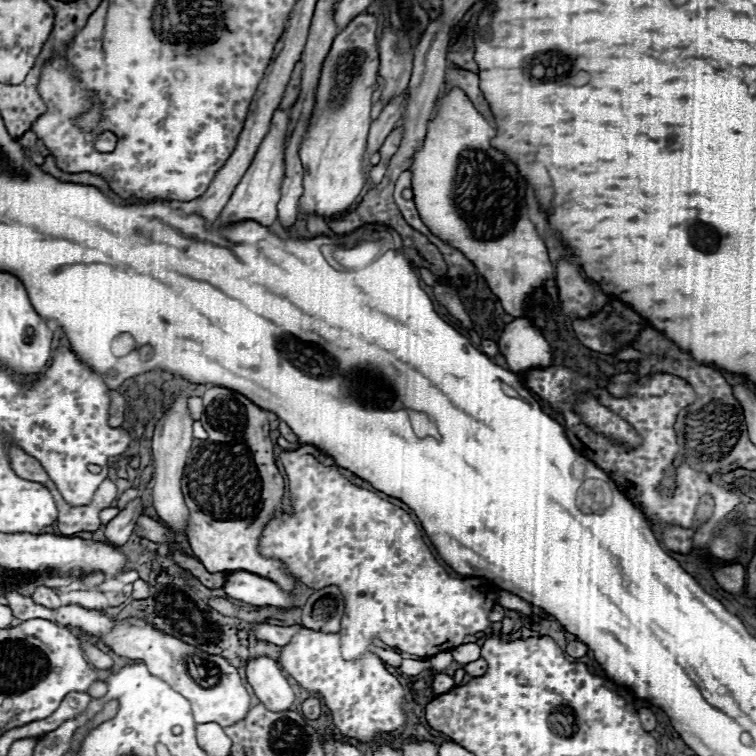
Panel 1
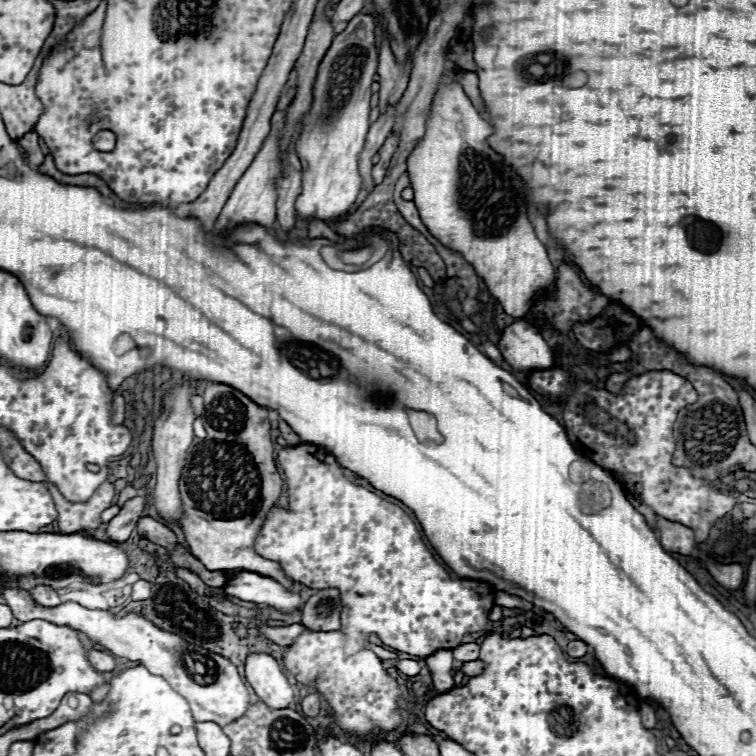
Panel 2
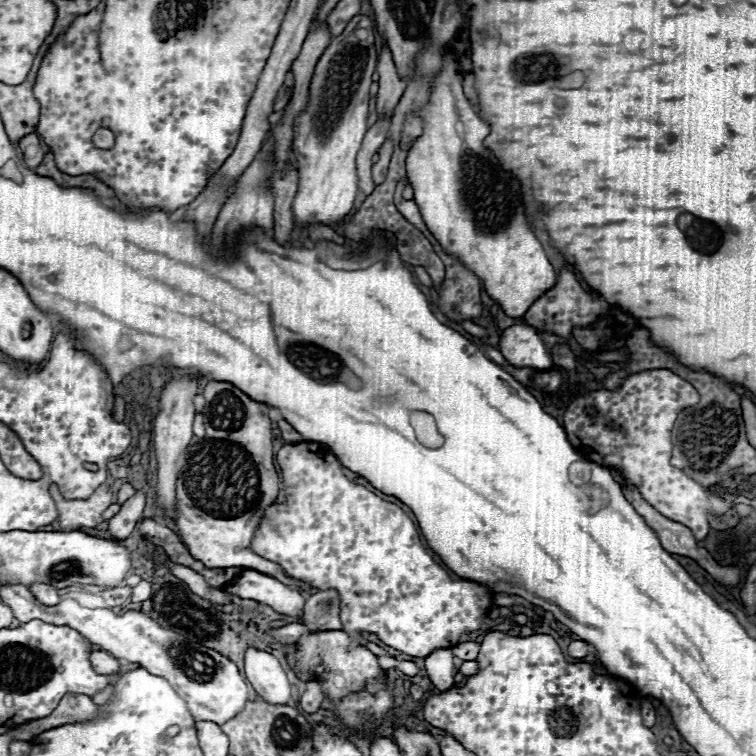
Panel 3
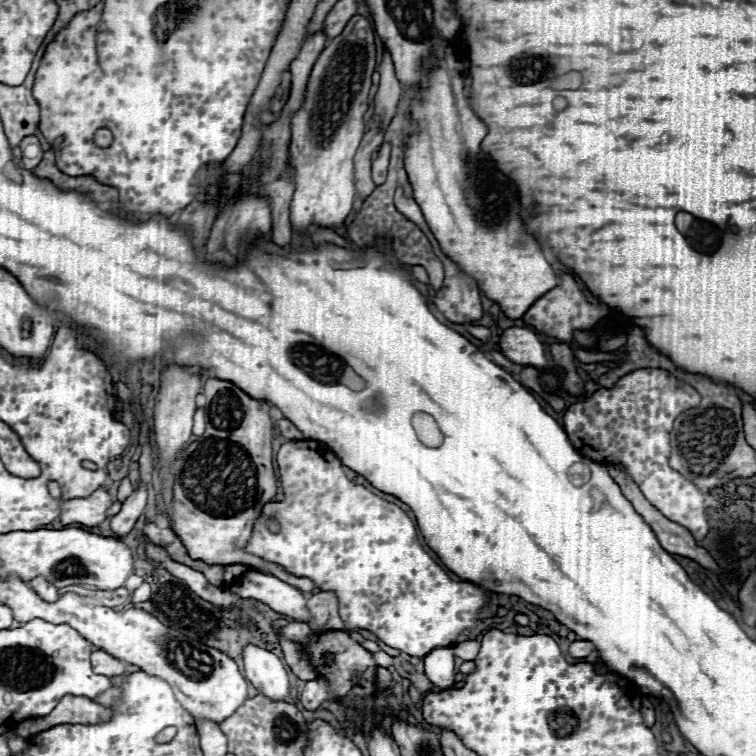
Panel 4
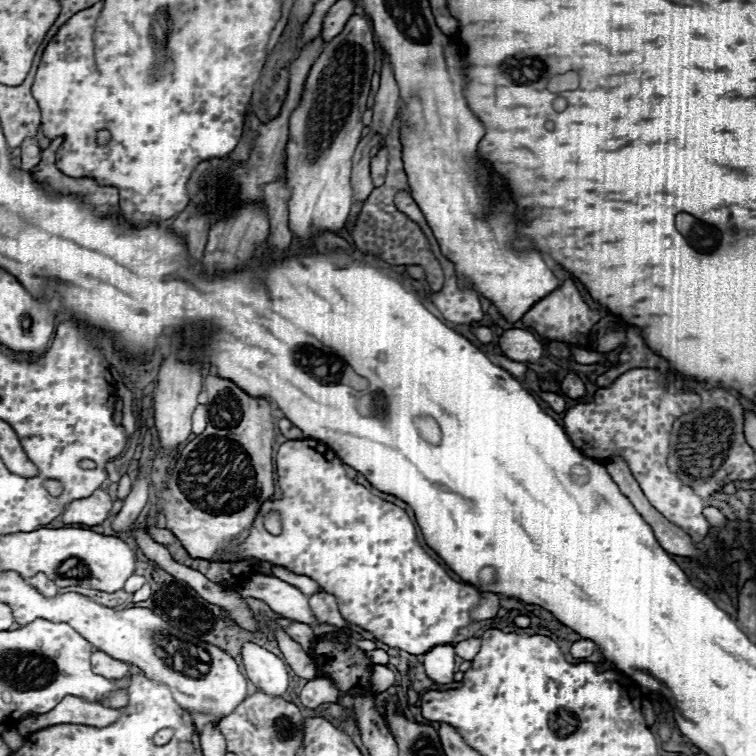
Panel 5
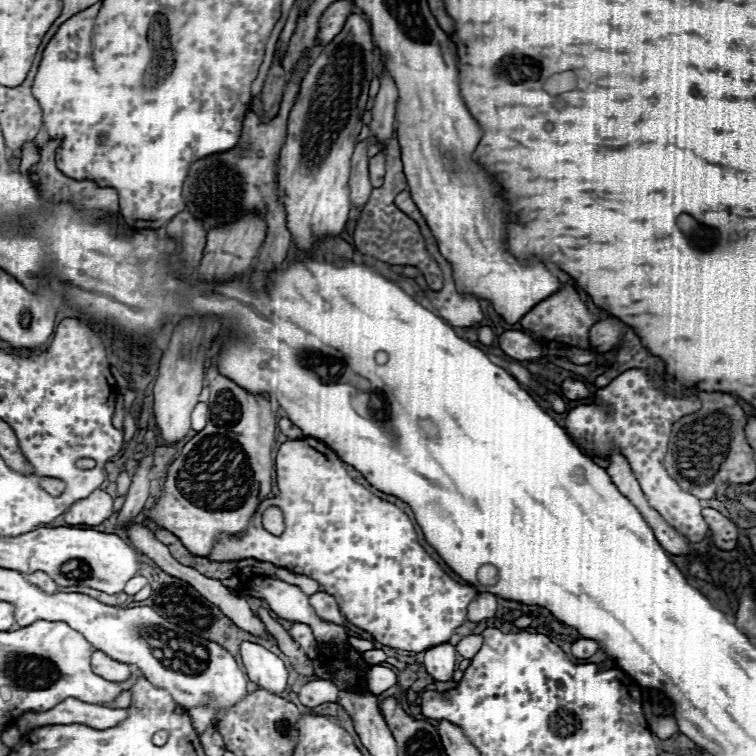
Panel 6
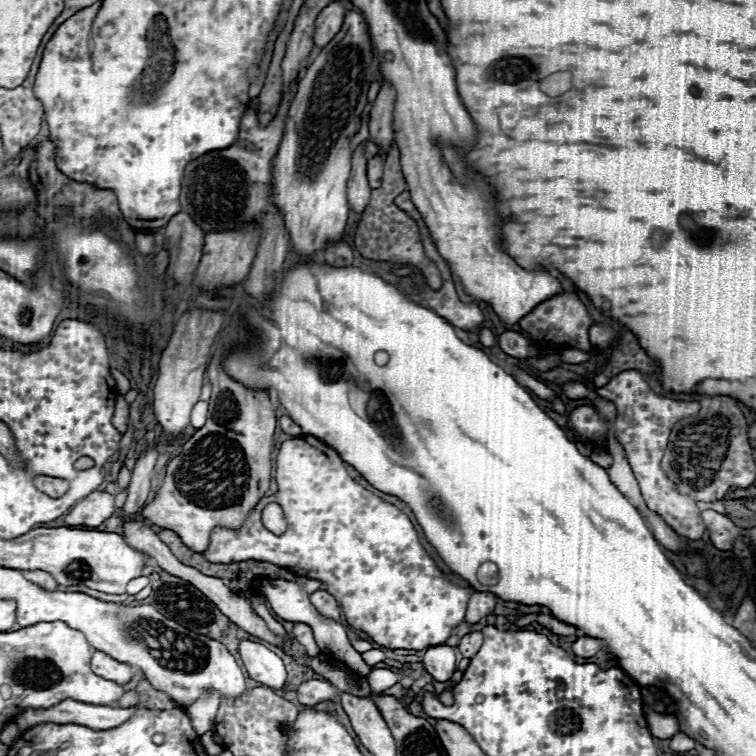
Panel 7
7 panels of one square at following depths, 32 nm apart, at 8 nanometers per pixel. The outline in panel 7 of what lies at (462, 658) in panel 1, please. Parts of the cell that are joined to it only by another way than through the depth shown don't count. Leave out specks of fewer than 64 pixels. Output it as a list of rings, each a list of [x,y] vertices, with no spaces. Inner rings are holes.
[[[470,632],[458,642],[458,650],[464,658],[472,658],[482,646],[482,632]]]

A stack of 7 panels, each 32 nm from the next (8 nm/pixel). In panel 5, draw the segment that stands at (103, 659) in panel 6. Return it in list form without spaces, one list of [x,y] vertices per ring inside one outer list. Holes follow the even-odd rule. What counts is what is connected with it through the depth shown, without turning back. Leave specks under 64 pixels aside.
[[[96,650],[92,654],[92,670],[108,680],[122,680],[122,678],[128,678],[128,664],[126,662],[120,662],[120,660],[114,660],[110,658],[108,654]]]

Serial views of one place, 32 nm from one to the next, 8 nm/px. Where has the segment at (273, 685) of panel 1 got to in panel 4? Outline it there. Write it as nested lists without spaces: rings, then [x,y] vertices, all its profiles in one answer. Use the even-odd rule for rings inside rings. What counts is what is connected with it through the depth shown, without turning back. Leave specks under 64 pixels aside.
[[[246,644],[242,656],[244,656],[246,678],[258,688],[258,692],[276,700],[288,698],[290,690],[288,674],[278,656],[254,644]]]

